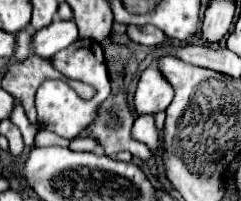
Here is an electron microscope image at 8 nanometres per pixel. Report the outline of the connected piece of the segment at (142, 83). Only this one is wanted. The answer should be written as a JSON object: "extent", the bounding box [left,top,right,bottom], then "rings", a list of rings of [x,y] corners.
{"extent":[134,64,174,114],"rings":[[[158,64],[148,66],[140,80],[134,94],[134,112],[136,114],[156,114],[166,110],[174,98],[174,88],[166,82],[166,76],[160,72]]]}

